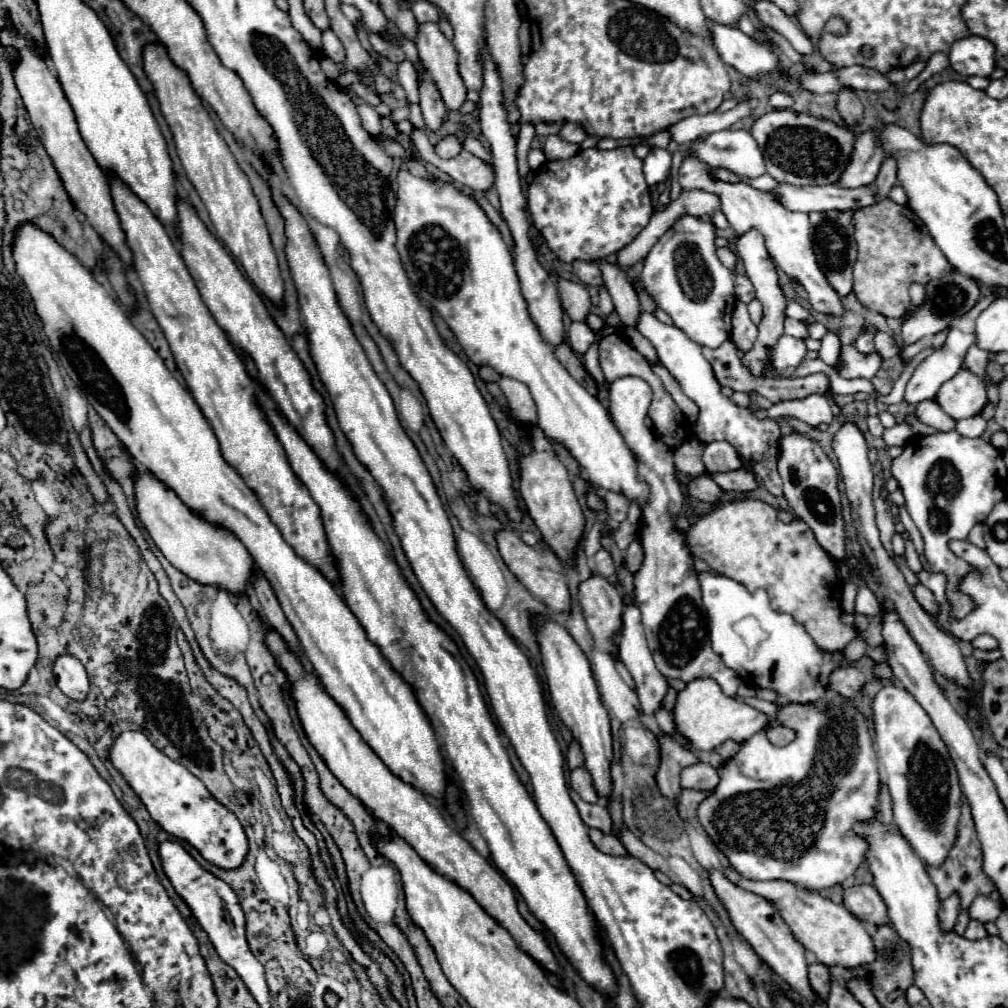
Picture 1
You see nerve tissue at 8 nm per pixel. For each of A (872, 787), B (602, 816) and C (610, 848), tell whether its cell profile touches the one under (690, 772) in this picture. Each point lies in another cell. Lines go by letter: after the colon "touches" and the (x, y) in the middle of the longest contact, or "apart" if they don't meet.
A: touches (718, 781)
B: apart
C: apart

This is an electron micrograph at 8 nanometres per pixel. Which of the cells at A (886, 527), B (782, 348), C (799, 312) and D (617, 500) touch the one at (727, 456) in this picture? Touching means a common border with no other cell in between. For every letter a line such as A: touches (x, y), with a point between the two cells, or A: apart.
A: apart
B: apart
C: apart
D: apart

